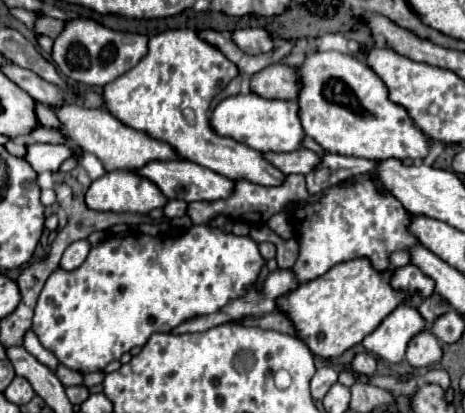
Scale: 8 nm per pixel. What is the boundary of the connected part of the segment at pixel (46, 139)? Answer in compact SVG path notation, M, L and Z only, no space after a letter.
M36 126L34 130L30 130L30 138L34 142L42 142L42 144L66 144L68 138L64 136L64 130L60 128L44 128L44 126Z

